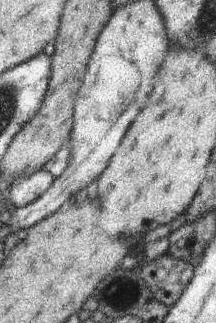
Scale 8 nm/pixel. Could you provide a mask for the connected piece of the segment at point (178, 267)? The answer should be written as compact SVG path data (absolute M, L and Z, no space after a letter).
M166 253L154 261L145 259L139 274L146 281L154 299L172 307L178 303L178 299L194 279L195 267Z

